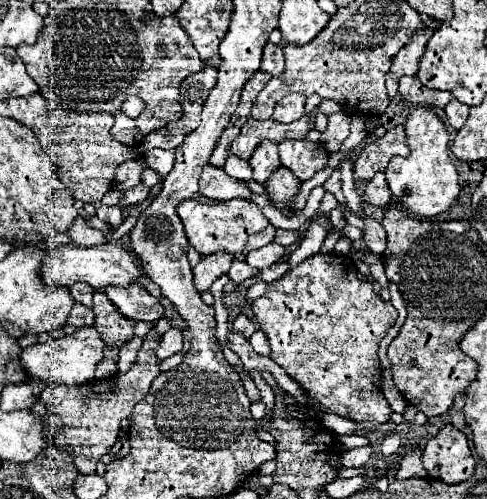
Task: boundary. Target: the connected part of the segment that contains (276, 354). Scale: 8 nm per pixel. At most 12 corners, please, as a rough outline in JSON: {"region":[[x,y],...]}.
{"region":[[345,255],[253,305],[271,359],[325,413],[391,419],[379,341],[397,321]]}

